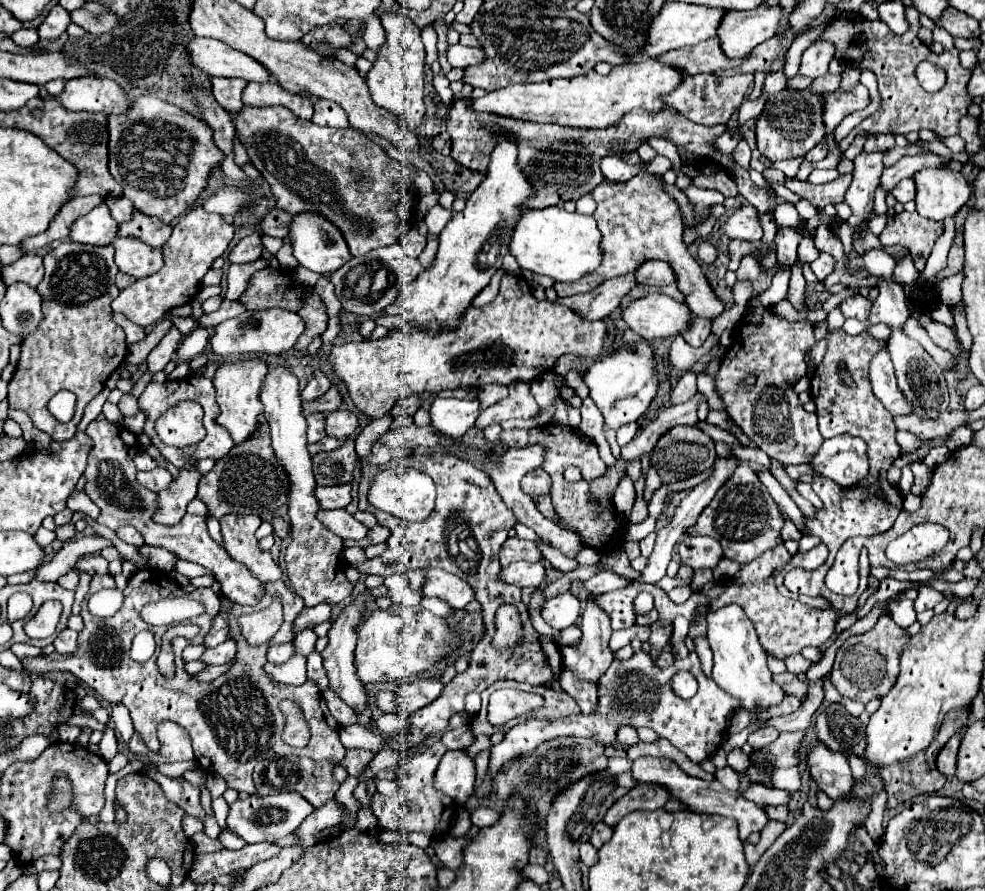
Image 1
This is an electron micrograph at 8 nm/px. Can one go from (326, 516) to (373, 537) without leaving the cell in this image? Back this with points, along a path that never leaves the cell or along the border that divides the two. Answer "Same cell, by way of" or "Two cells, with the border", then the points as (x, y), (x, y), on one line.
Two cells, with the border (344, 539), (353, 539), (355, 541), (361, 540), (367, 536), (369, 529)

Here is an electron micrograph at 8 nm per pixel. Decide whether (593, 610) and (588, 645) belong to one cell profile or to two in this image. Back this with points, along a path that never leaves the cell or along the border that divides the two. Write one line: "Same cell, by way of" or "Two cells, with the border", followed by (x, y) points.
Same cell, by way of (590, 628)

